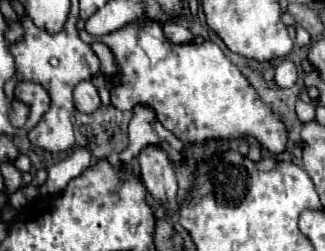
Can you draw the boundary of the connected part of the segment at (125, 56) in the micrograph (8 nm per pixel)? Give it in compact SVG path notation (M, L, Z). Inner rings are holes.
M150 22L128 24L106 36L80 32L84 42L104 42L112 48L120 66L120 86L112 90L112 106L132 110L136 100L154 108L158 120L176 138L190 144L206 140L232 140L252 136L268 152L282 154L288 146L288 130L270 104L262 102L254 86L214 44L170 44L144 30Z

